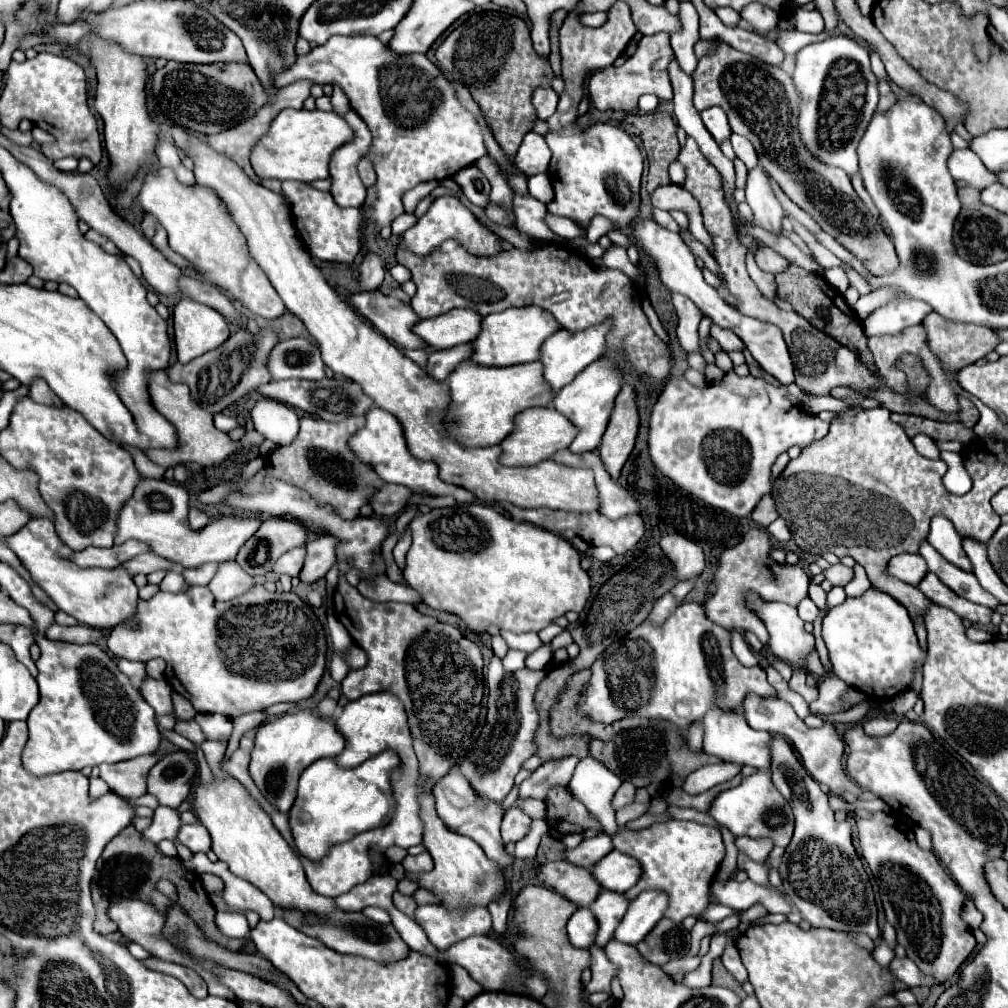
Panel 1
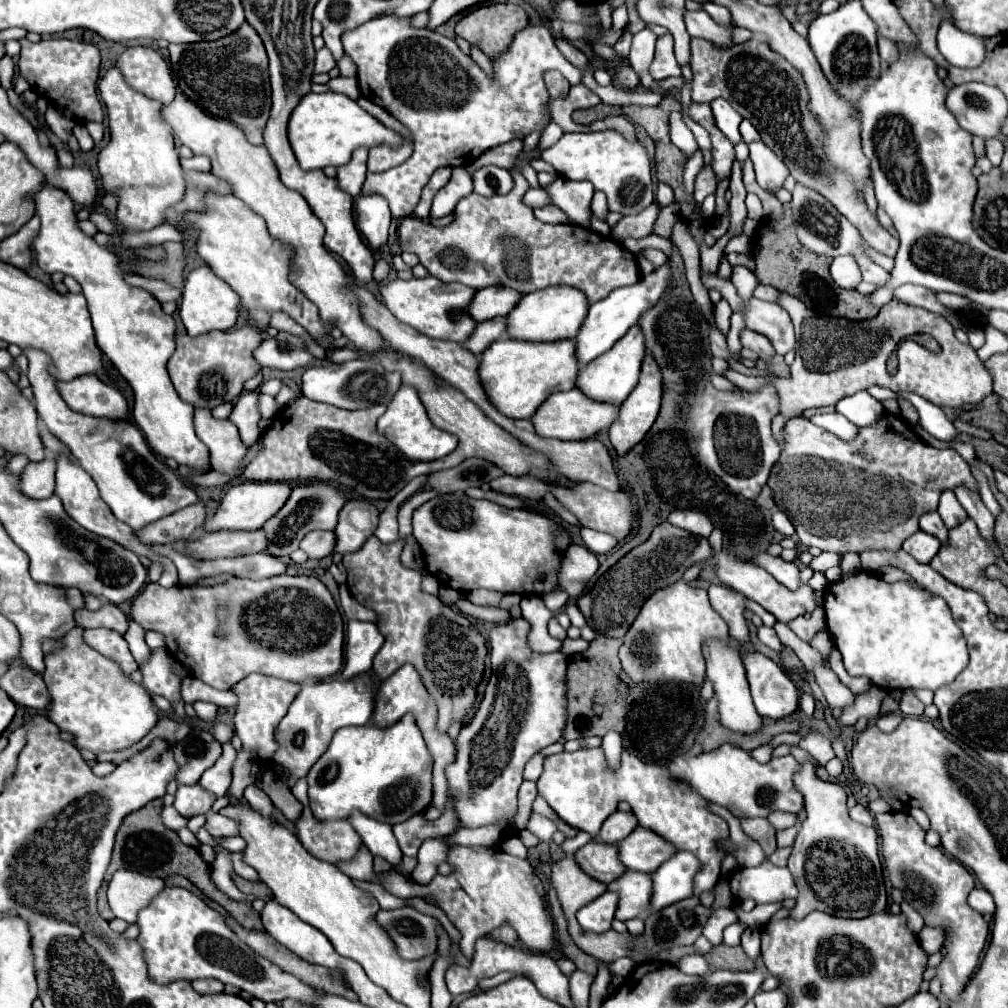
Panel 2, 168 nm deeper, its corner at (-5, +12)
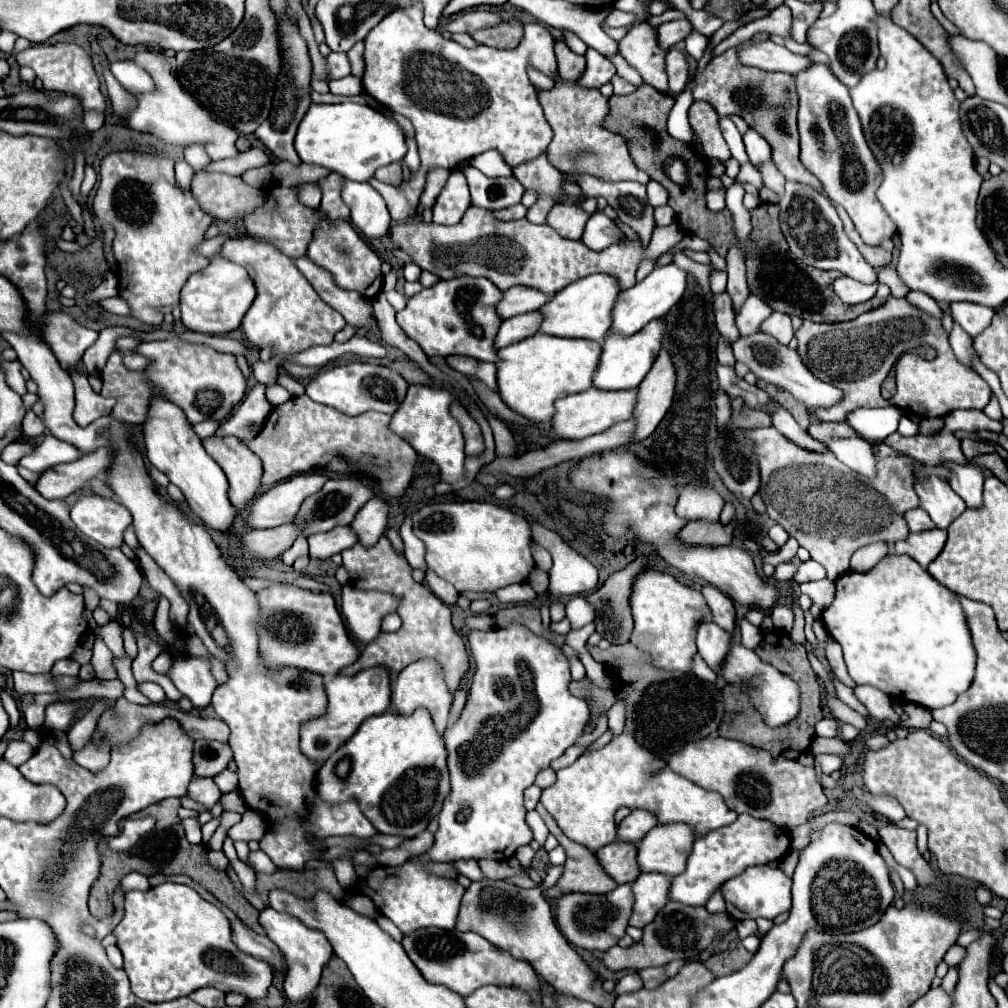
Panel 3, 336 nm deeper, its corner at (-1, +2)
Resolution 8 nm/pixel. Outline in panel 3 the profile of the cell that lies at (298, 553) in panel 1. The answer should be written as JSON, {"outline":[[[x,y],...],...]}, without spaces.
{"outline":[[[348,526],[308,536],[310,558],[314,558],[314,560],[328,560],[334,554],[340,554],[342,550],[350,548],[354,542],[356,542],[356,536],[354,536],[354,532],[350,532]]]}

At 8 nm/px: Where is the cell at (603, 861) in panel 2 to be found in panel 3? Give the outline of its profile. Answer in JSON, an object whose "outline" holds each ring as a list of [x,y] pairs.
{"outline":[[[612,842],[606,848],[600,848],[596,852],[596,858],[598,858],[602,870],[616,884],[626,884],[626,882],[634,882],[636,876],[640,874],[638,864],[634,864],[634,854],[636,854],[634,844]]]}

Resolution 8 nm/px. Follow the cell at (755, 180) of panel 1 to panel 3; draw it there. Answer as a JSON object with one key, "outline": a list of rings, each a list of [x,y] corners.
{"outline":[[[752,128],[744,136],[744,146],[750,162],[756,168],[760,168],[764,162],[770,160],[770,146],[766,144],[766,140],[762,140],[762,136],[758,136],[758,132],[752,132]]]}

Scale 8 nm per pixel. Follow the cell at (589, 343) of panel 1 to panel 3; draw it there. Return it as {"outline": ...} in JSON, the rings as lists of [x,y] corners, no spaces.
{"outline":[[[676,264],[668,266],[656,266],[642,282],[636,282],[636,286],[624,290],[618,294],[614,308],[610,312],[610,334],[620,334],[620,336],[630,336],[644,328],[648,322],[664,316],[684,294],[686,288],[686,272],[680,270]]]}

